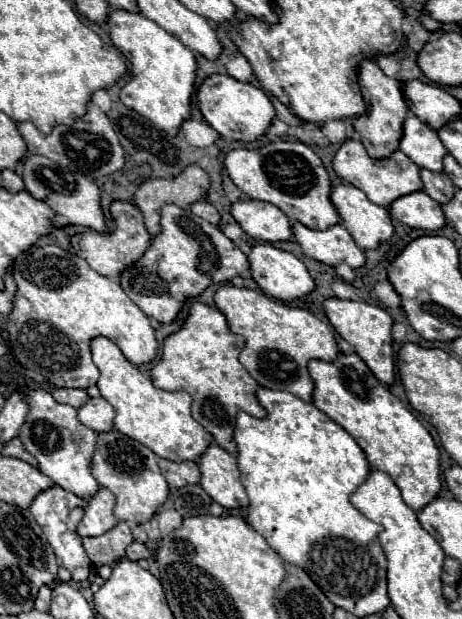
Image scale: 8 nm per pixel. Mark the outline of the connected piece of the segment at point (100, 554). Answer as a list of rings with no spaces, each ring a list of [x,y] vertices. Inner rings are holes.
[[[119,522],[113,530],[95,536],[83,538],[83,546],[95,566],[113,564],[125,556],[125,548],[133,542],[133,534],[125,522]]]

